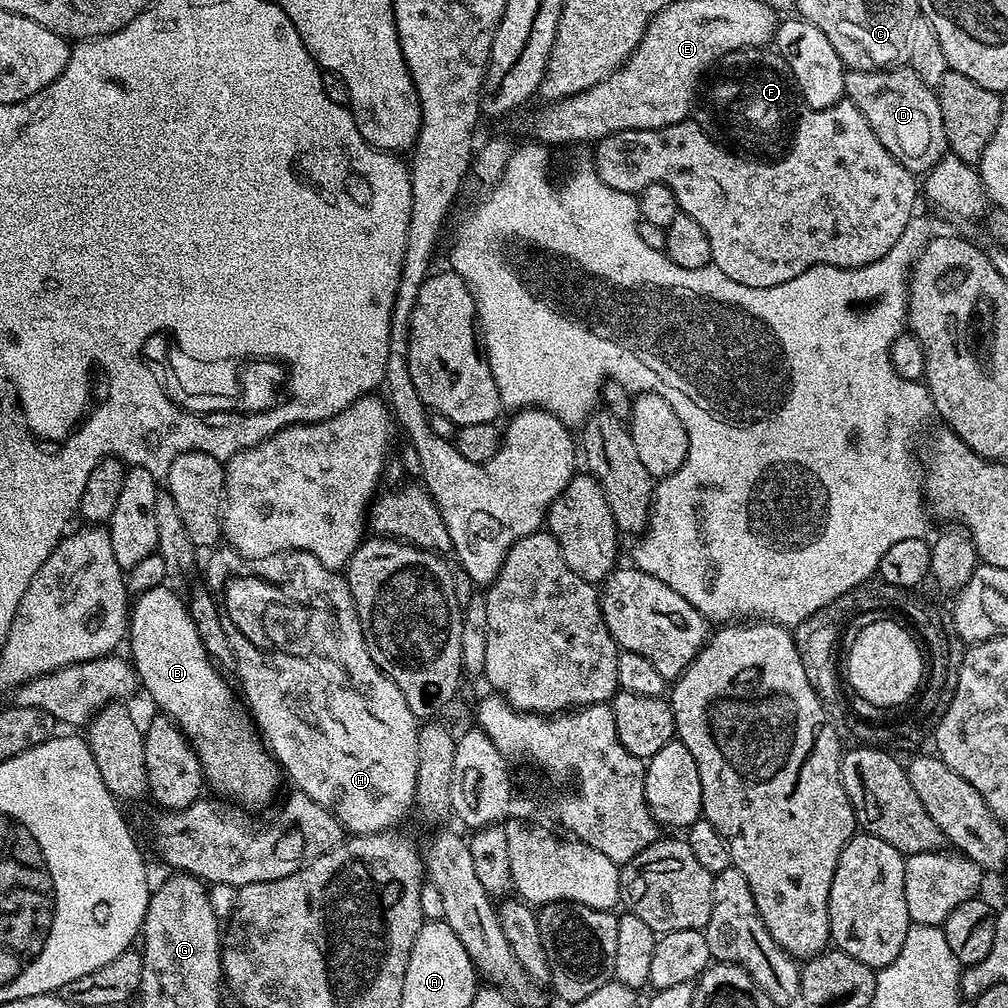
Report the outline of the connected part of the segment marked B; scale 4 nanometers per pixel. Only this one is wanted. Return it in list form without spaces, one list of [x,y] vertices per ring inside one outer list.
[[[161,586],[154,590],[146,590],[146,594],[135,597],[134,603],[130,608],[130,623],[128,626],[128,634],[126,637],[127,647],[132,647],[132,656],[130,655],[130,663],[136,670],[139,683],[148,691],[148,696],[157,704],[159,711],[163,715],[170,716],[173,721],[181,729],[183,729],[185,736],[191,741],[193,748],[198,754],[200,765],[204,771],[204,779],[209,789],[213,788],[217,797],[223,798],[225,801],[232,802],[236,799],[235,803],[241,809],[249,810],[248,808],[264,808],[272,800],[272,795],[276,792],[276,787],[279,786],[280,780],[282,781],[282,769],[279,764],[272,758],[272,753],[268,751],[263,739],[258,735],[258,729],[249,713],[246,711],[245,705],[234,700],[233,694],[230,692],[229,686],[218,676],[219,669],[213,664],[212,660],[208,657],[208,651],[202,646],[202,638],[198,638],[198,630],[194,630],[194,622],[188,613],[188,605],[182,599],[179,591],[173,590],[167,586]]]

